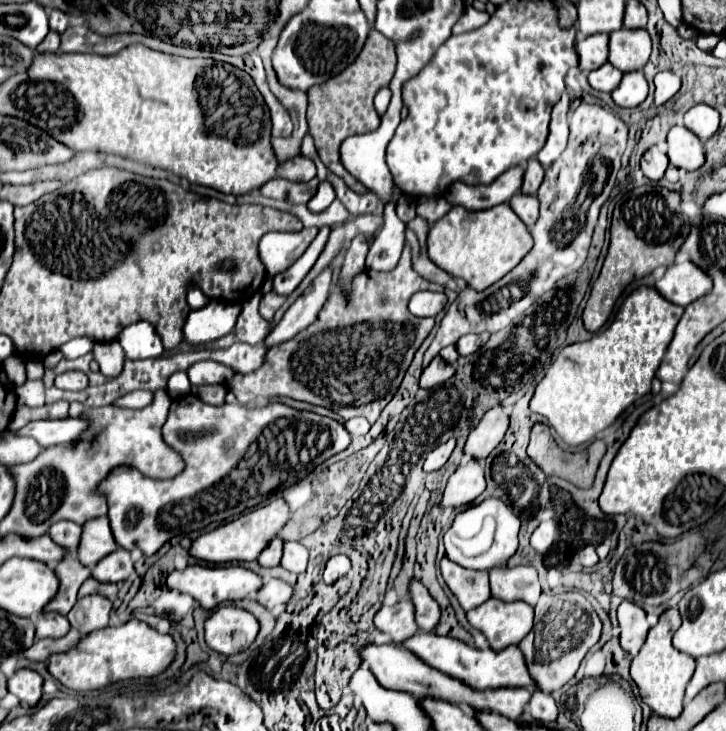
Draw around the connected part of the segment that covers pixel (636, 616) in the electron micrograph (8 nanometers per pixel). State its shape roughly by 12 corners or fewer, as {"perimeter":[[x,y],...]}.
{"perimeter":[[630,602],[618,606],[620,646],[632,656],[648,634],[646,612]]}

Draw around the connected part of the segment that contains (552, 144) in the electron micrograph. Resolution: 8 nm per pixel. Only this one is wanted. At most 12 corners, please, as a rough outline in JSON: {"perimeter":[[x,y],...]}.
{"perimeter":[[568,94],[552,108],[548,140],[536,156],[548,168],[566,148]]}

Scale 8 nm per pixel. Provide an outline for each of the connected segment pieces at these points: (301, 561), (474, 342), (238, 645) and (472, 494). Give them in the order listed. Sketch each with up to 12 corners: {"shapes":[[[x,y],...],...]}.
{"shapes":[[[284,542],[282,566],[304,572],[308,550],[300,542]],[[488,332],[466,334],[456,342],[460,356],[478,352],[488,342]],[[226,604],[206,618],[206,644],[232,656],[254,642],[260,624]],[[480,462],[450,476],[442,508],[464,508],[486,490]]]}

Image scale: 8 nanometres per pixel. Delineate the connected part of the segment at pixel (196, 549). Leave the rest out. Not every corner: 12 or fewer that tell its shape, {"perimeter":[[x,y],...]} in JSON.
{"perimeter":[[284,498],[192,542],[194,558],[256,560],[290,518]]}

